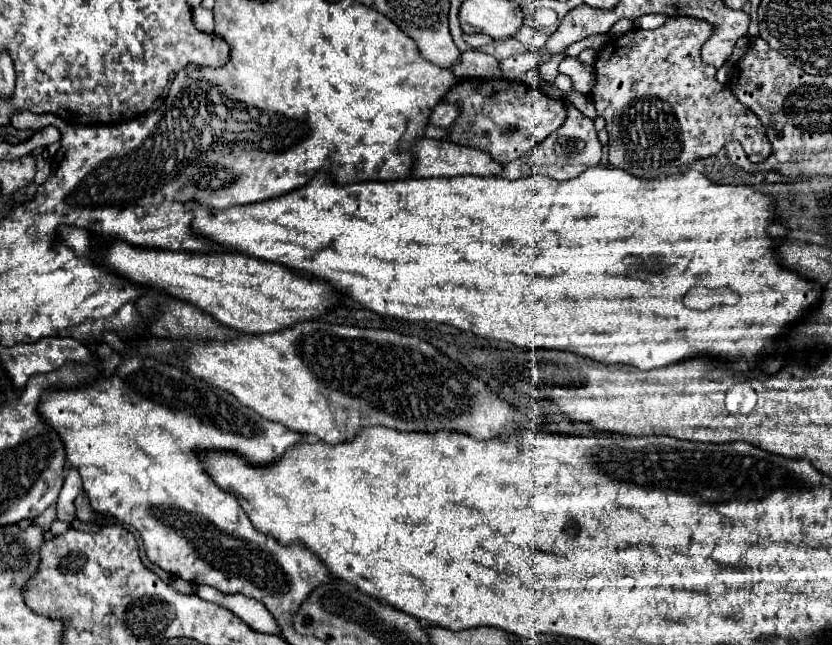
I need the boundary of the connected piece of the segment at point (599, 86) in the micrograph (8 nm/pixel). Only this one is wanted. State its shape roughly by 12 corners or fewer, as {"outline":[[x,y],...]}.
{"outline":[[673,17],[595,61],[609,167],[679,173],[739,141],[753,111],[699,57],[715,27]]}

